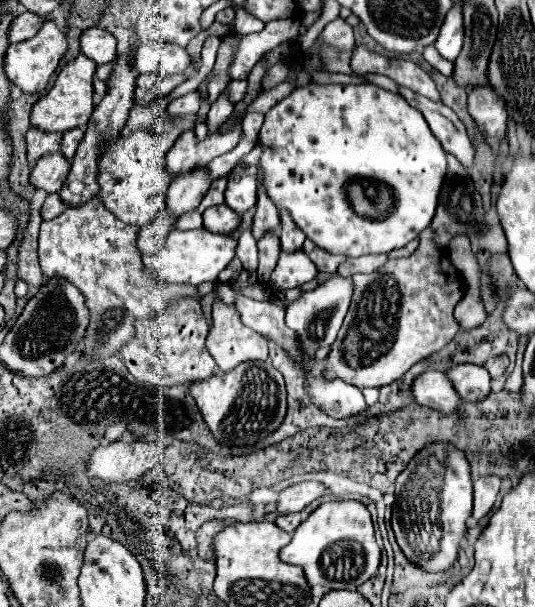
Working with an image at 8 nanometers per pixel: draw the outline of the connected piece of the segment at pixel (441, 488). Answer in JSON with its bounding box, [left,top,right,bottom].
[393,441,473,571]

